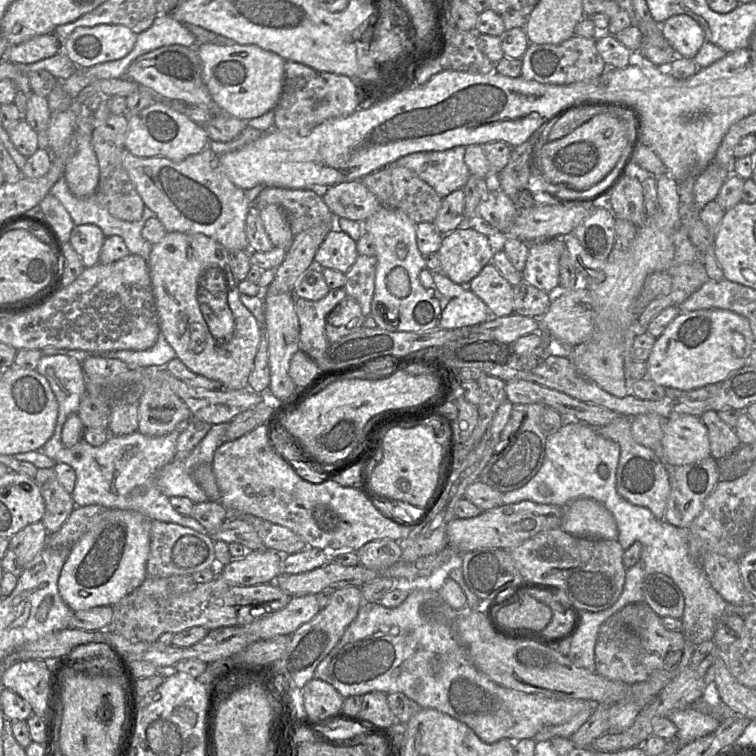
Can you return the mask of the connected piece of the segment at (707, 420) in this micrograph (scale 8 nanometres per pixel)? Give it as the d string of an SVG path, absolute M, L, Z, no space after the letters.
M709 410L700 419L708 429L711 456L716 460L731 455L742 445L735 429L722 421L716 411Z

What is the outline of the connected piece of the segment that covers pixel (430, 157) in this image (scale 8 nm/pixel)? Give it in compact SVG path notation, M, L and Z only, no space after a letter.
M465 146L444 151L422 151L403 156L386 167L405 167L430 185L442 198L467 183L470 172L465 164Z

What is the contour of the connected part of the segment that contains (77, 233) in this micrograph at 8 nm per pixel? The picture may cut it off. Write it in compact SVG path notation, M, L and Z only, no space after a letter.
M85 224L73 228L70 244L84 266L92 267L100 262L100 252L105 239L101 228L93 224Z

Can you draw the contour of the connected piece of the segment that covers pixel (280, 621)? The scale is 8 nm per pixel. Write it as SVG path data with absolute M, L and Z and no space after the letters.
M316 595L294 596L283 609L269 613L253 623L240 627L244 627L244 632L249 637L249 643L280 635L292 635L320 610Z

